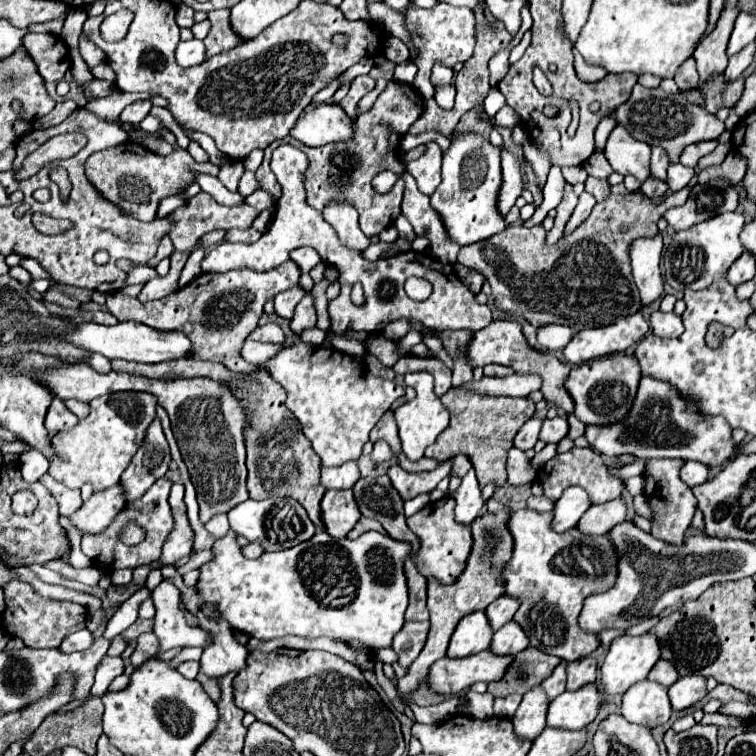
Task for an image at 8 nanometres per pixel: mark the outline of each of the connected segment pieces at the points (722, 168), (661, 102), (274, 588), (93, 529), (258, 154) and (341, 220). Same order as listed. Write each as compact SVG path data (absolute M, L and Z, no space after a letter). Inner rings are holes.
M733 151L733 153L727 155L727 159L721 165L701 169L697 179L699 179L699 183L705 183L705 181L715 179L715 177L727 177L731 183L737 185L737 183L741 183L745 169L747 169L747 161L737 151Z
M641 85L633 87L631 97L617 107L615 117L617 117L617 123L625 125L635 139L649 143L651 147L653 145L663 147L669 153L669 163L677 163L681 151L687 145L717 139L725 131L723 121L707 113L703 107L689 103L689 99L683 93L669 95L663 89L645 89Z
M229 531L225 537L217 539L215 545L213 545L213 553L215 553L215 559L207 565L201 567L201 577L199 577L199 593L201 597L205 599L205 603L215 603L221 611L221 615L231 623L233 629L237 631L243 631L243 633L249 633L251 637L257 637L257 639L275 639L275 637L283 637L283 635L303 635L303 637L329 637L329 639L335 639L335 641L347 641L347 639L359 639L363 641L365 645L369 647L389 647L395 633L401 631L403 623L405 623L405 609L407 609L407 581L405 581L405 575L403 575L403 559L409 555L409 545L403 543L403 541L393 541L391 537L385 537L377 531L367 531L363 533L359 539L351 541L351 539L331 539L325 531L317 531L315 537L311 541L305 541L297 547L291 547L291 549L285 549L285 551L277 551L277 553L267 553L267 555L261 555L259 559L247 559L243 557L241 553L241 547L237 545L237 533ZM319 587L327 587L325 595L341 595L339 597L339 603L329 603L327 607L321 605L321 597L319 595Z
M117 483L113 489L95 491L87 503L83 503L83 507L71 517L71 521L81 529L81 533L99 533L107 529L123 505L123 485Z
M253 150L243 161L245 169L255 172L257 168L261 165L263 157L263 150Z
M329 201L329 205L325 205L323 217L327 223L333 225L343 245L353 249L369 247L371 241L369 237L365 237L357 223L357 209L353 209L353 205L349 205L347 201Z

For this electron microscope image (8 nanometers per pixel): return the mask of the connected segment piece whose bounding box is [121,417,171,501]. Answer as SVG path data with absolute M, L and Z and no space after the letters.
M155 417L153 425L149 425L145 433L145 441L141 449L137 449L129 469L125 469L121 483L125 485L127 501L139 499L159 477L163 477L169 469L171 453L167 439L161 429L161 421Z

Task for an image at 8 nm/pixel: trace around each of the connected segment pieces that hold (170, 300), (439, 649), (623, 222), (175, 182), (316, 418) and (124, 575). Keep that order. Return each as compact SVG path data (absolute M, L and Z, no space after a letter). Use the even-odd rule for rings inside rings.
M287 261L277 269L257 273L253 269L239 269L227 273L201 273L187 287L149 303L139 303L135 297L123 295L121 291L107 295L107 309L119 321L137 321L161 331L183 331L193 341L193 359L205 359L213 363L221 363L233 373L253 375L261 369L261 365L249 365L241 359L239 347L247 339L247 335L257 327L257 321L263 313L263 305L269 297L293 287L299 283L301 269L295 261Z
M499 509L495 513L487 511L485 515L479 515L471 523L473 549L469 553L469 563L465 565L465 573L461 573L461 577L457 577L457 581L453 585L437 585L437 581L427 579L427 609L431 613L431 631L429 631L429 637L427 637L427 643L425 643L421 655L413 661L413 665L409 667L409 673L399 679L399 683L397 683L399 691L407 693L407 691L417 689L417 683L421 681L421 677L425 677L429 673L429 667L437 659L447 655L449 639L451 639L457 623L465 615L485 609L493 599L503 595L503 591L505 591L503 567L509 561L511 551L513 551L513 537L507 529L507 517L509 517L509 509Z
M689 187L673 193L671 203L667 199L653 203L641 193L611 193L609 201L595 207L589 219L555 245L545 243L543 225L531 229L507 225L489 241L461 247L457 263L483 273L491 281L497 307L527 319L537 329L551 323L569 325L573 331L611 325L641 309L639 291L631 275L631 243L639 237L655 237L661 215L671 205L683 205L687 197Z
M125 141L117 147L97 151L85 163L87 179L93 181L93 185L105 197L109 197L109 201L119 205L127 213L133 213L133 217L139 221L153 221L159 201L185 191L191 183L195 183L195 175L199 173L217 175L219 167L209 161L197 163L183 149L177 149L171 155L157 155L133 141Z
M299 341L285 347L283 353L277 353L265 367L271 377L285 387L287 407L301 423L305 437L325 467L359 459L363 445L369 441L369 431L383 413L405 395L399 383L375 377L363 361L323 345Z
M122 569L110 573L111 580L114 585L126 585L132 580L133 569Z

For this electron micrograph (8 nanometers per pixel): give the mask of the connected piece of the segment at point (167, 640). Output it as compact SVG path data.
M163 579L153 591L155 603L155 635L161 651L169 647L205 647L211 640L199 627L191 627L179 607L179 589Z

